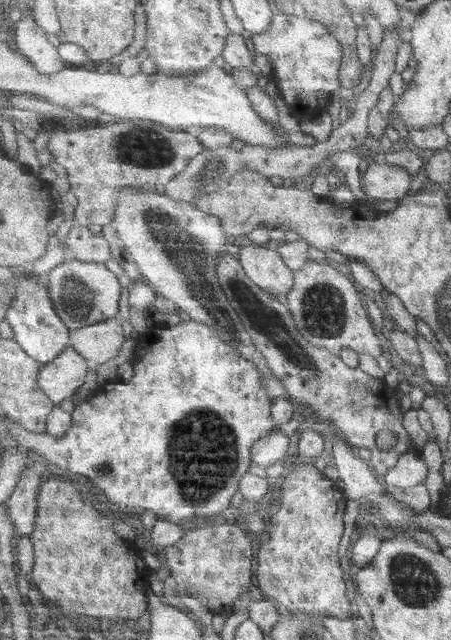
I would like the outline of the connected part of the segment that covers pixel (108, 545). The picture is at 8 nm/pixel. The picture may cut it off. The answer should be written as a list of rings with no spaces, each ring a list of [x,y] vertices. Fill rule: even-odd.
[[[46,479],[42,483],[36,527],[30,535],[36,551],[32,579],[36,579],[44,597],[66,605],[70,611],[110,621],[124,617],[134,623],[149,611],[149,568],[135,544],[118,537],[114,523],[100,517],[96,504],[82,501],[82,492],[64,479]]]

